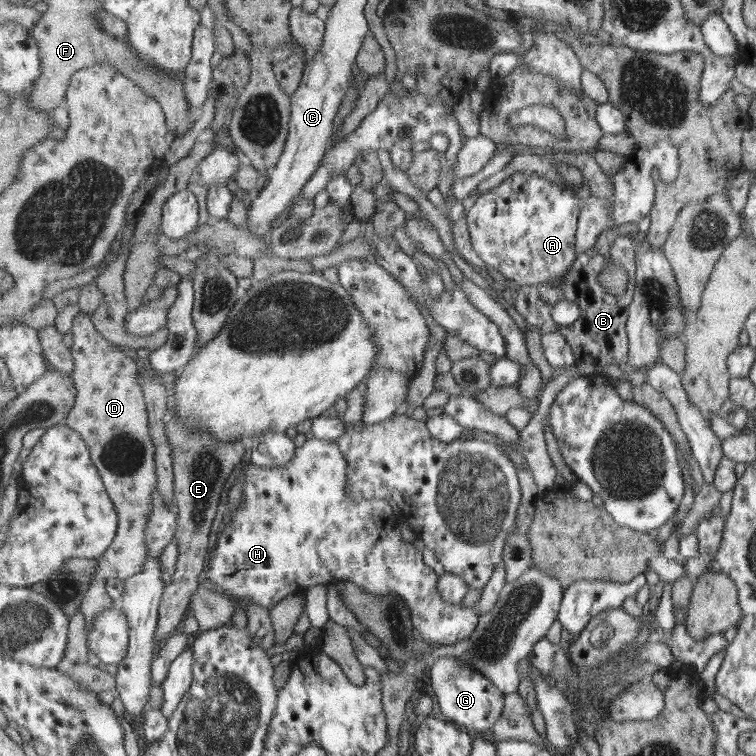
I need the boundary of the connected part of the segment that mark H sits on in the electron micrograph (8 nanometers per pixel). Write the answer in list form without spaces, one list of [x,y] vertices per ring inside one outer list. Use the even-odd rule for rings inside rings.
[[[308,438],[307,441],[301,446],[296,448],[295,458],[287,466],[275,468],[263,468],[256,462],[249,463],[247,467],[246,482],[244,482],[244,502],[238,508],[238,512],[234,512],[231,518],[226,521],[223,526],[222,539],[220,540],[220,548],[217,552],[212,554],[210,559],[209,571],[205,577],[209,578],[213,584],[221,587],[225,594],[231,594],[236,598],[255,598],[261,606],[273,609],[281,600],[287,596],[300,594],[315,585],[329,585],[339,581],[350,580],[355,585],[361,587],[363,591],[375,595],[375,597],[387,597],[387,595],[395,595],[399,599],[403,599],[407,603],[410,610],[411,620],[413,621],[414,628],[420,634],[423,641],[431,641],[435,643],[444,644],[457,644],[463,639],[468,639],[476,629],[480,616],[473,609],[465,609],[461,605],[453,605],[449,601],[443,600],[437,592],[437,583],[439,583],[440,576],[433,574],[433,568],[429,568],[423,560],[423,552],[417,550],[413,543],[407,543],[399,530],[397,530],[396,516],[393,512],[393,502],[383,499],[361,499],[356,501],[348,495],[348,468],[350,462],[347,460],[347,455],[342,451],[338,443],[319,440],[317,438]]]

